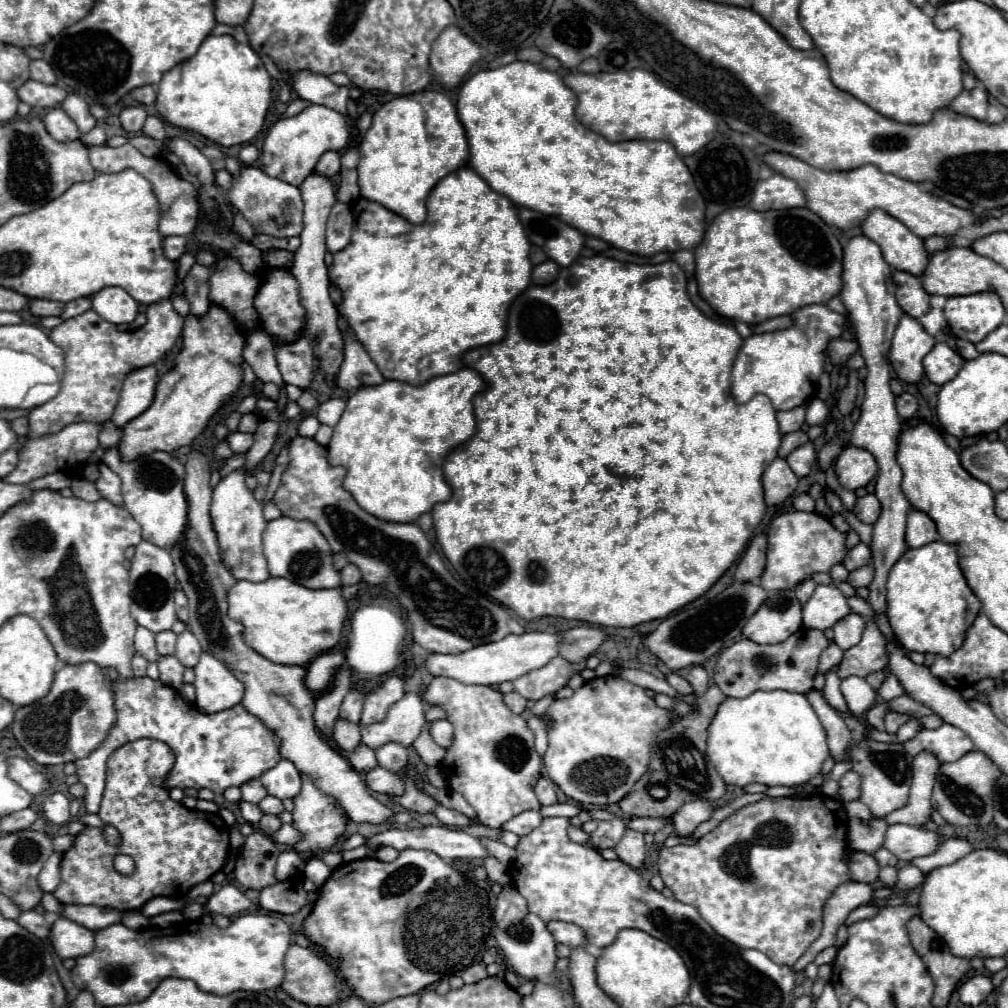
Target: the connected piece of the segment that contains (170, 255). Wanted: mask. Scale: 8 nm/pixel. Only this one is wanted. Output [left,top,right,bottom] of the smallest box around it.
[163,237,187,261]

